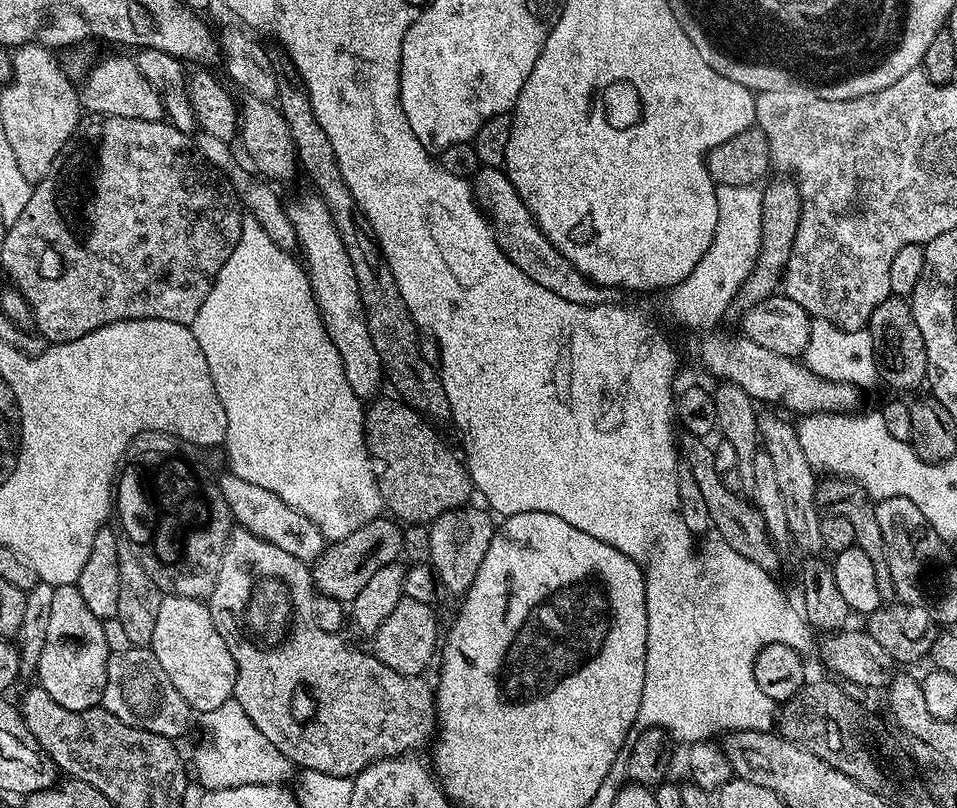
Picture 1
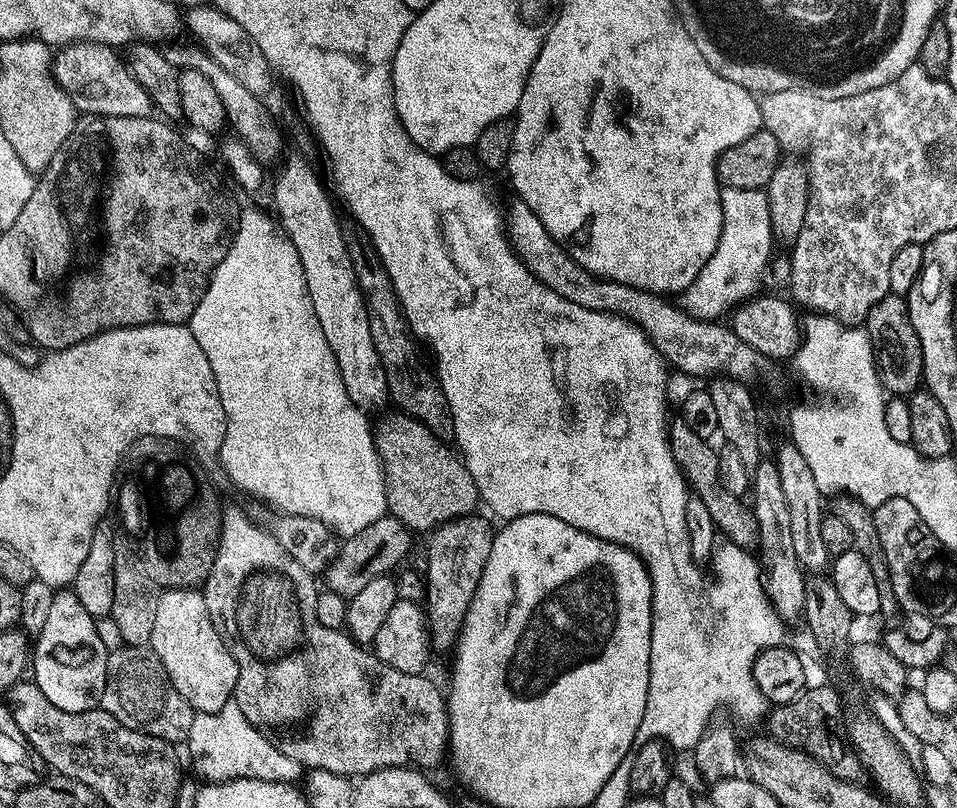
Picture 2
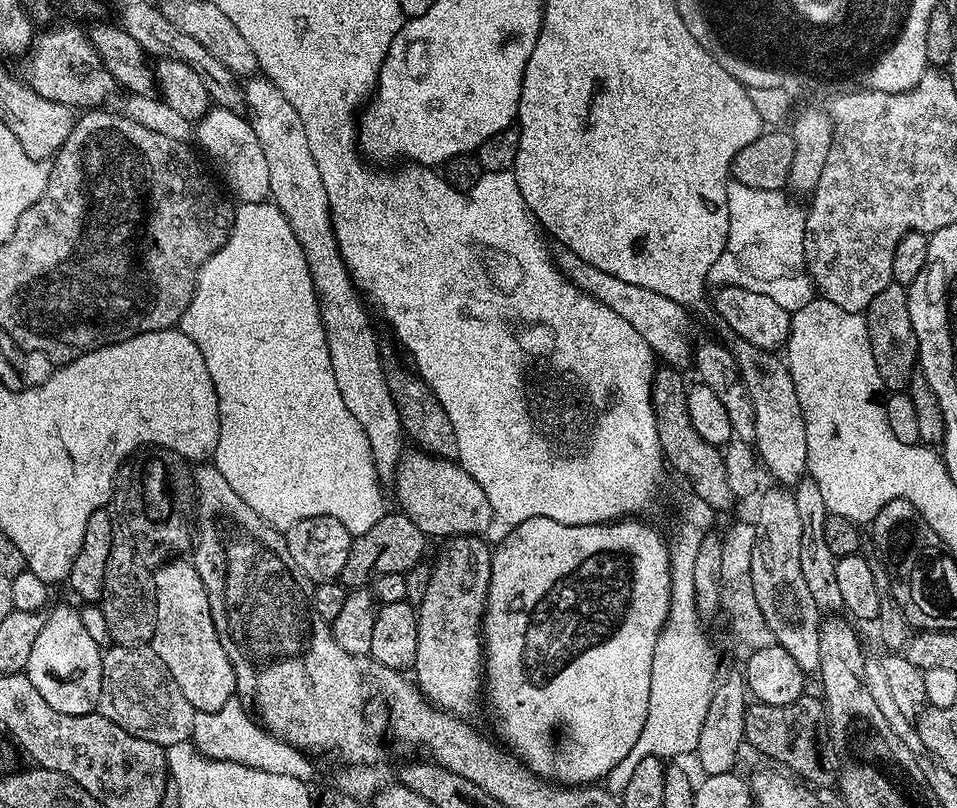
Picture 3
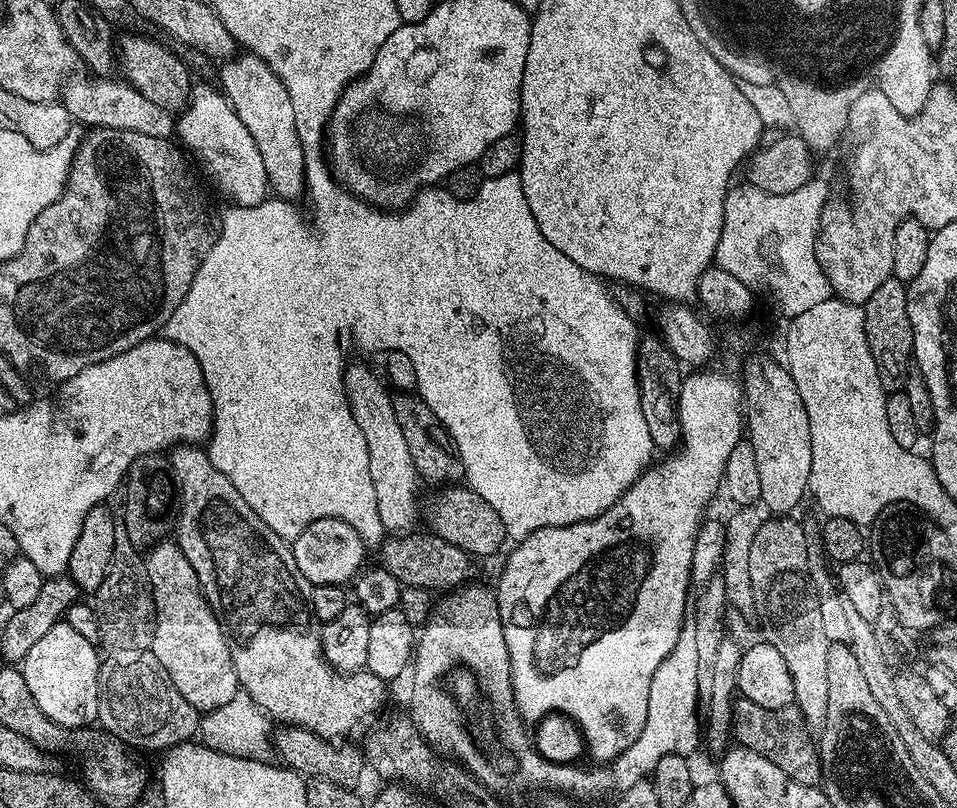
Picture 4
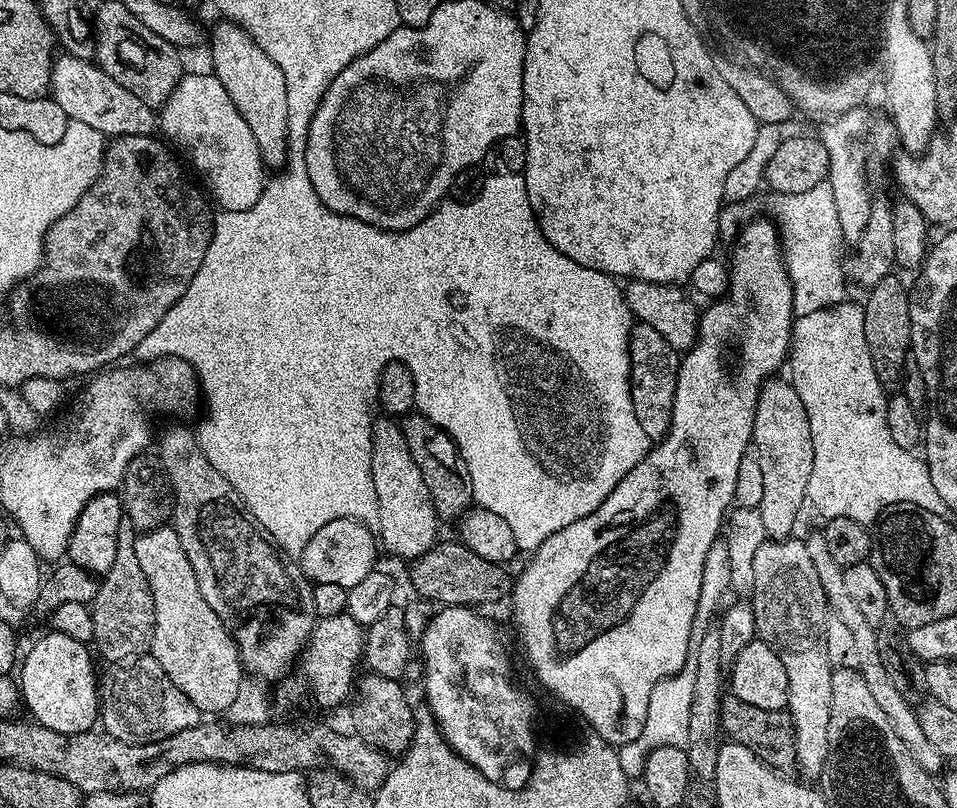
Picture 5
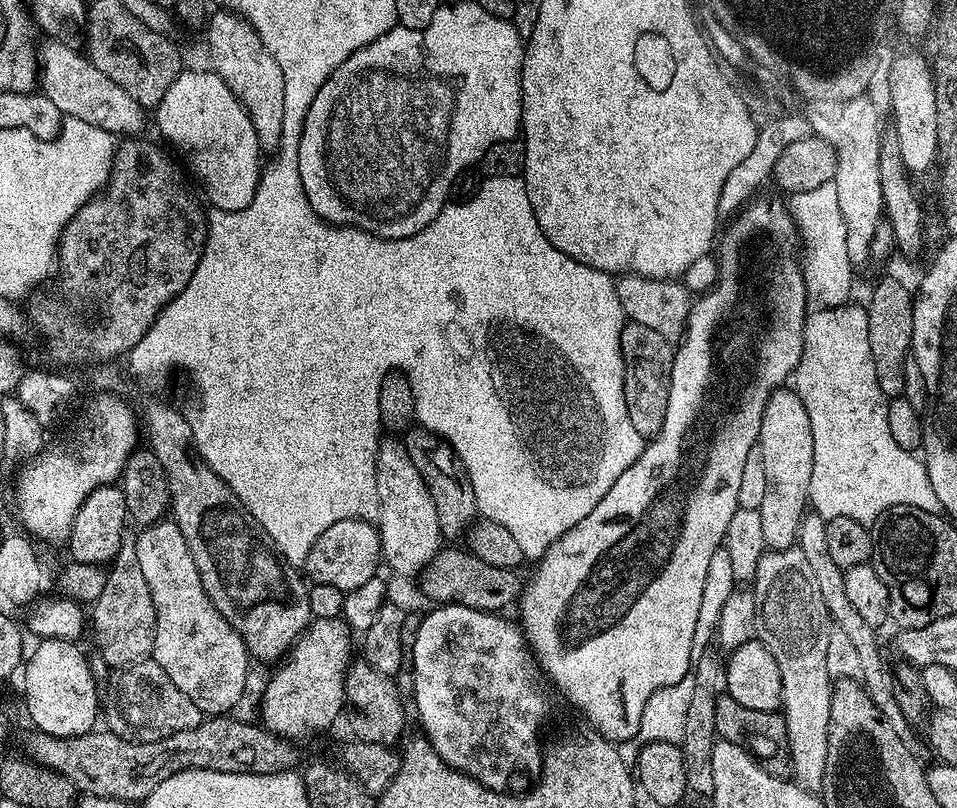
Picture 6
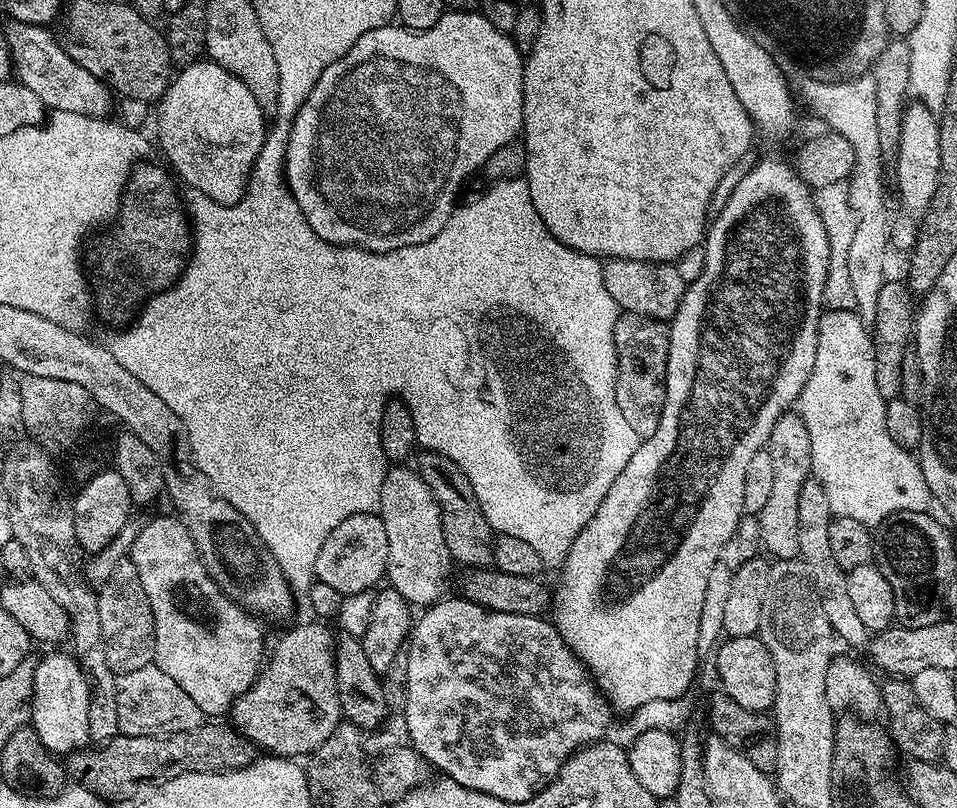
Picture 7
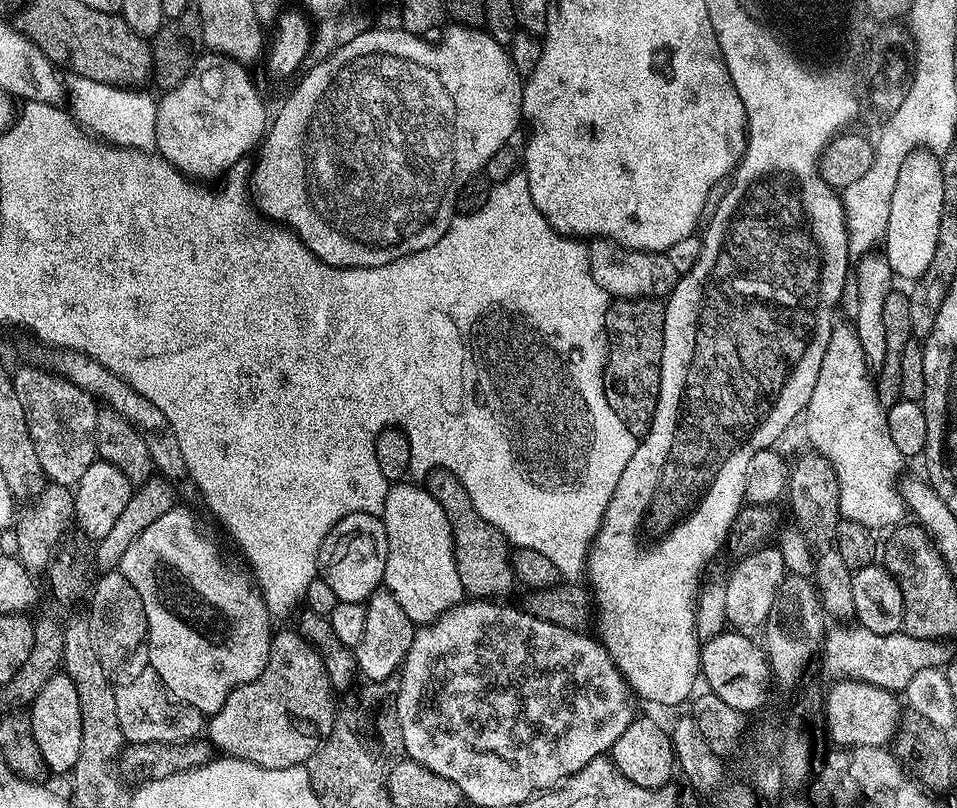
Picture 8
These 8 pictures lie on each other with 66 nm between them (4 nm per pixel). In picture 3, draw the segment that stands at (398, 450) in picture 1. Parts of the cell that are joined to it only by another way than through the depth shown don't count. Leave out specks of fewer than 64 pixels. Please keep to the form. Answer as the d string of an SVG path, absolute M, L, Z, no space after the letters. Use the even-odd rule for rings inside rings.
M419 450L405 451L398 462L394 481L399 511L404 513L425 536L483 537L494 525L490 498L482 491L482 486L470 478L470 474L456 460L444 460L440 456L429 456Z

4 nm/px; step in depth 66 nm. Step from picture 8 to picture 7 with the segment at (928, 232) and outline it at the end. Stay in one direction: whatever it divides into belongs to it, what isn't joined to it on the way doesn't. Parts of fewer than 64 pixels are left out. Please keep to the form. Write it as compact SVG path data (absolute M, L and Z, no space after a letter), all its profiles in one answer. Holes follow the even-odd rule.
M916 102L905 111L904 121L900 127L900 145L894 157L896 163L896 188L900 191L900 204L904 207L904 216L895 221L892 229L891 243L905 250L911 249L918 237L918 222L924 218L930 202L934 198L934 190L938 186L940 173L940 155L938 154L938 134L940 124L938 116L931 108Z

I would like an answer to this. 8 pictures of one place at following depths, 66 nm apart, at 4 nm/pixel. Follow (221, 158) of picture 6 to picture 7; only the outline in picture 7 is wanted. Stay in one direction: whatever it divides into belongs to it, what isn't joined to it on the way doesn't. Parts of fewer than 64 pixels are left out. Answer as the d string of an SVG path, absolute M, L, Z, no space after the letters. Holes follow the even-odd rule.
M201 58L183 65L173 75L172 83L158 101L158 107L160 109L154 112L156 136L160 139L165 158L172 163L171 171L177 177L180 175L191 191L206 194L206 198L214 202L238 203L248 189L248 175L252 173L252 164L262 150L266 135L266 113L258 106L258 102L254 102L254 94L246 90L246 82L230 74L230 70L222 70L222 66L212 60Z

